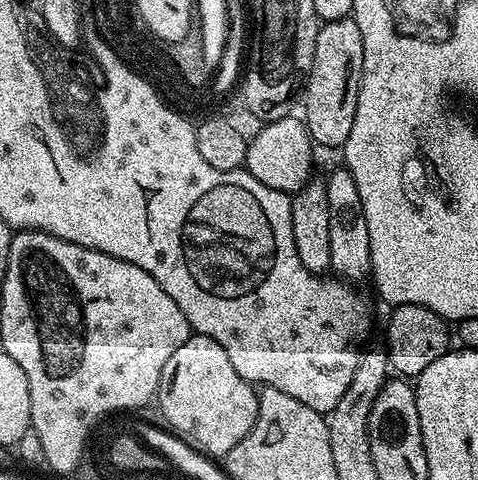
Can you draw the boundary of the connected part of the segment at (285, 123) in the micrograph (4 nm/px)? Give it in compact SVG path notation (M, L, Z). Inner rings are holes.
M291 116L272 117L263 124L268 126L263 126L255 135L250 135L245 168L254 178L261 180L261 184L269 184L269 188L277 188L277 192L285 192L290 196L297 193L313 177L311 171L313 143L302 117L287 117Z

